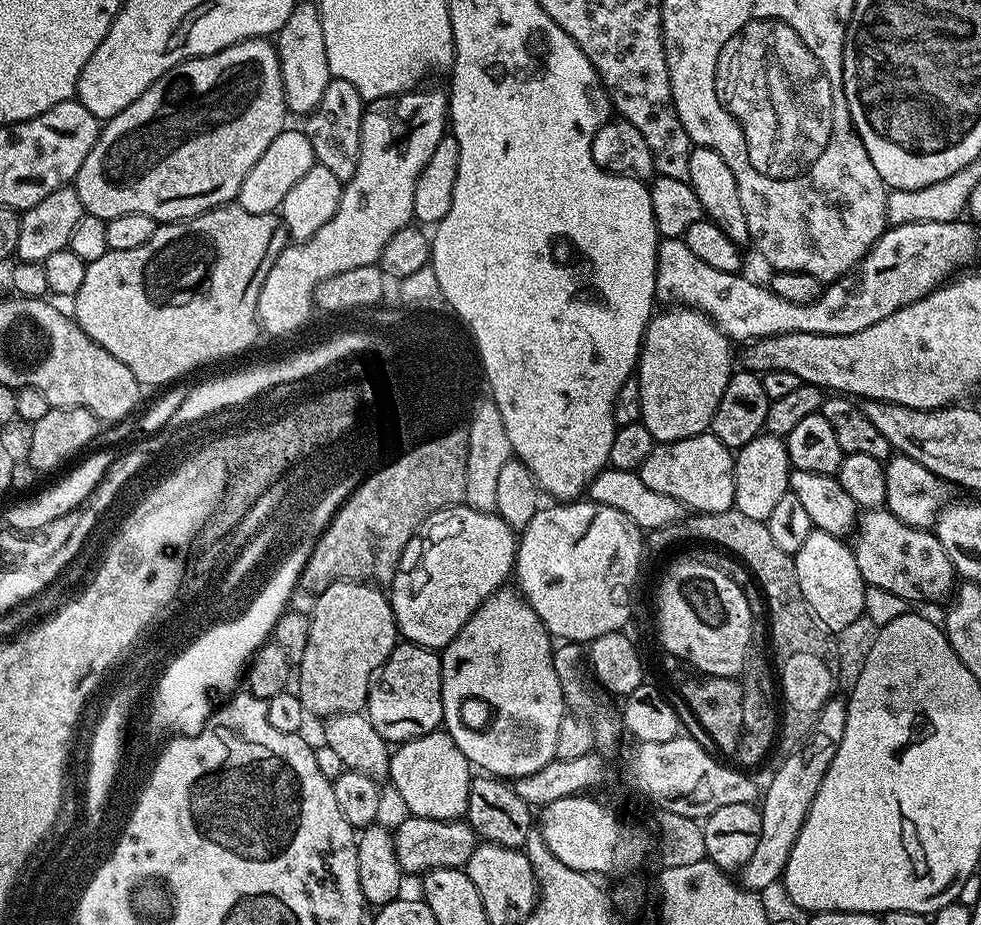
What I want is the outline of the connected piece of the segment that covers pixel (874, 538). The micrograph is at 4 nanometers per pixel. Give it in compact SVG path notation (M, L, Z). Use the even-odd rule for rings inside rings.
M868 510L859 517L858 531L850 544L854 558L858 562L858 570L862 570L862 578L867 587L878 587L890 594L913 602L921 596L924 600L947 601L953 595L958 584L955 566L946 558L946 550L942 550L942 542L938 542L935 531L927 528L915 528L898 518L894 518L887 510Z

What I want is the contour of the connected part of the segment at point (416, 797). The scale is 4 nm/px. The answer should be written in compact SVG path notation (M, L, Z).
M437 730L405 740L391 753L388 761L388 780L396 787L402 803L414 816L435 820L458 820L468 811L470 786L474 779L473 765L458 750L447 731Z

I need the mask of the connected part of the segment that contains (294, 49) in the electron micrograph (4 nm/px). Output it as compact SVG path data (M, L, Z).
M298 2L286 18L286 26L274 37L278 62L282 70L282 86L289 113L307 114L322 102L322 94L326 94L326 86L333 80L330 62L326 54L326 34L322 34L322 18L315 3Z

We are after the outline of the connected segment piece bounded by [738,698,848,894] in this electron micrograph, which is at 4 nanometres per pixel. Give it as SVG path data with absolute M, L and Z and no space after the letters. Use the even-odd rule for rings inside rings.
M844 698L827 700L822 710L815 717L814 728L820 731L824 740L829 744L812 744L808 752L804 748L796 748L776 768L768 789L763 789L762 800L759 805L760 817L762 818L762 834L758 834L758 846L754 854L750 854L750 862L746 862L738 870L739 883L749 892L764 894L764 891L772 883L779 881L784 874L784 867L790 858L790 850L802 830L802 826L808 817L810 806L814 802L814 794L818 794L818 786L822 786L824 772L828 764L834 758L836 745L842 742L842 733L846 730L846 710L848 701Z

